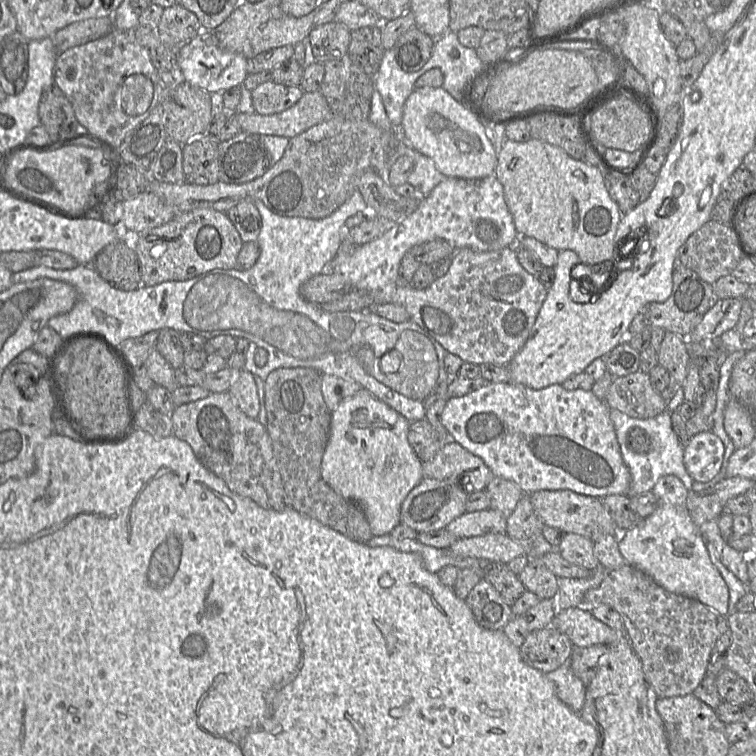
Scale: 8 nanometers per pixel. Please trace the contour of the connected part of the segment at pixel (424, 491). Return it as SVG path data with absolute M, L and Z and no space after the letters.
M423 478L407 495L400 509L401 524L417 532L441 530L466 512L468 493L455 482Z

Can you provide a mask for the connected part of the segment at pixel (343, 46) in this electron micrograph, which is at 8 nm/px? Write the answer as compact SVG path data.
M333 20L312 29L307 36L315 61L325 63L348 54L351 31Z

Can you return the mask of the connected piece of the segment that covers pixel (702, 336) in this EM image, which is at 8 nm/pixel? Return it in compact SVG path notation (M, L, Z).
M741 298L718 299L694 328L688 340L719 340L724 332L736 326L741 306Z

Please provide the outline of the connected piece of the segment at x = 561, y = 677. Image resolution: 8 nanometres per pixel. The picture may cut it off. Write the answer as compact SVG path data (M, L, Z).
M571 658L549 673L546 677L553 682L558 698L573 712L579 714L583 708L586 687L571 669Z

